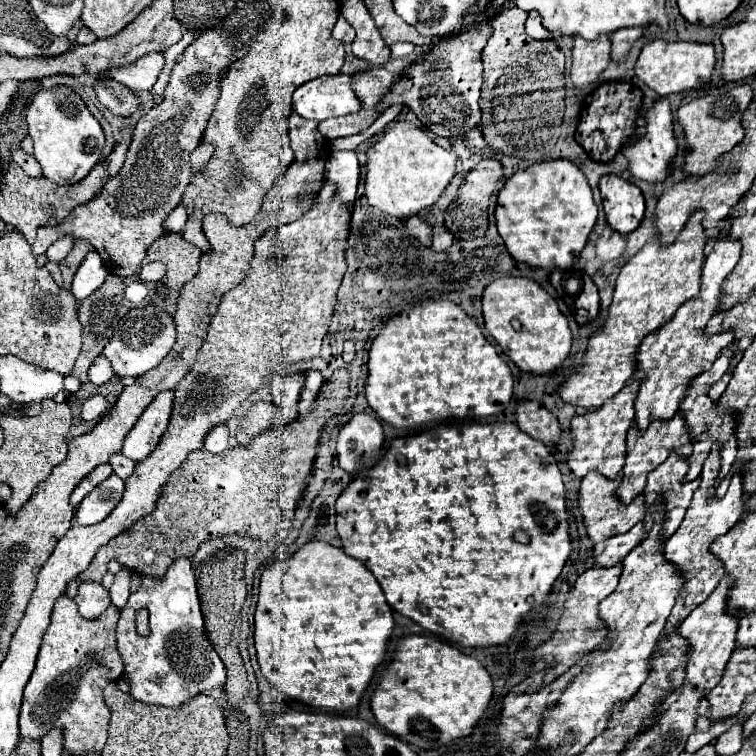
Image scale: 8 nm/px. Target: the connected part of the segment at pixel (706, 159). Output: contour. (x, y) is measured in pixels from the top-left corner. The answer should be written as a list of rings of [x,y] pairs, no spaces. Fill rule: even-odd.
[[[747,83],[735,85],[733,89],[721,95],[705,95],[697,97],[687,105],[681,105],[677,111],[677,119],[685,129],[685,139],[689,145],[689,155],[685,159],[685,171],[691,175],[705,175],[717,167],[717,161],[723,153],[731,151],[745,137],[745,129],[741,125],[741,117],[753,99],[753,89]]]

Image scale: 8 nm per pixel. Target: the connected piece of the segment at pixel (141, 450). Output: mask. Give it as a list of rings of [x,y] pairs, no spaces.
[[[163,391],[155,397],[155,401],[143,411],[131,433],[127,435],[121,453],[135,463],[143,461],[143,457],[151,455],[151,449],[159,445],[163,433],[167,431],[167,425],[171,421],[171,409],[173,409],[173,391]]]

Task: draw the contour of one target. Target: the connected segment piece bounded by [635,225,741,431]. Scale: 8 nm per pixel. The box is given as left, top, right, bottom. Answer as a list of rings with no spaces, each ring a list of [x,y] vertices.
[[[723,225],[723,233],[715,237],[713,251],[705,261],[699,295],[685,301],[675,311],[675,317],[671,317],[671,321],[667,321],[659,331],[649,333],[637,351],[637,369],[643,369],[645,373],[645,379],[635,399],[635,425],[641,431],[647,429],[647,419],[671,419],[677,413],[681,401],[685,399],[691,379],[707,371],[713,365],[717,353],[733,341],[733,331],[705,335],[705,325],[721,301],[721,285],[735,269],[741,253],[739,241],[731,241],[731,237],[725,237],[725,233],[727,225]]]

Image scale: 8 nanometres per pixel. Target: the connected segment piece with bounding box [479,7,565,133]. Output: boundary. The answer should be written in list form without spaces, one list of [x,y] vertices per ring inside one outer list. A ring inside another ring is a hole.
[[[519,7],[505,9],[491,21],[491,37],[481,53],[483,59],[483,91],[481,91],[481,111],[483,133],[491,133],[495,129],[495,109],[499,109],[499,101],[511,101],[511,97],[523,97],[523,93],[565,89],[565,57],[563,51],[549,39],[537,41],[531,39],[523,25],[527,19],[527,11]]]

